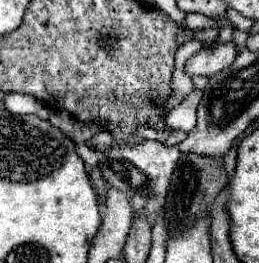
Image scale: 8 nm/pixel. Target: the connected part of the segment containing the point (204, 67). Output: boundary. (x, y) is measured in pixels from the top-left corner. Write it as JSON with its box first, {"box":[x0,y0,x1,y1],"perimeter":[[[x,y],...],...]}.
{"box":[184,42,236,78],"perimeter":[[[232,42],[212,44],[210,48],[202,48],[200,52],[196,52],[184,64],[184,74],[190,76],[190,78],[194,78],[194,76],[210,78],[212,74],[228,68],[234,62],[234,58],[236,58],[236,48],[234,48]]]}

